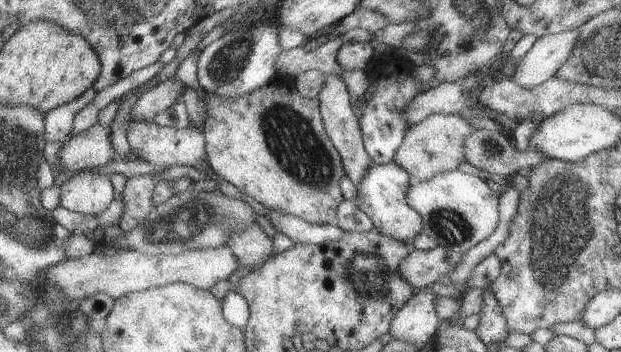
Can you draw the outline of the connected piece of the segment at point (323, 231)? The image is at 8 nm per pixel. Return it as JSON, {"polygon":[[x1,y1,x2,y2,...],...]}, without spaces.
{"polygon":[[274,209,265,210,270,220,265,221,271,232,281,232,295,243,323,245,330,241,339,241,346,233,335,224,321,225,311,223,297,216,285,215]]}

